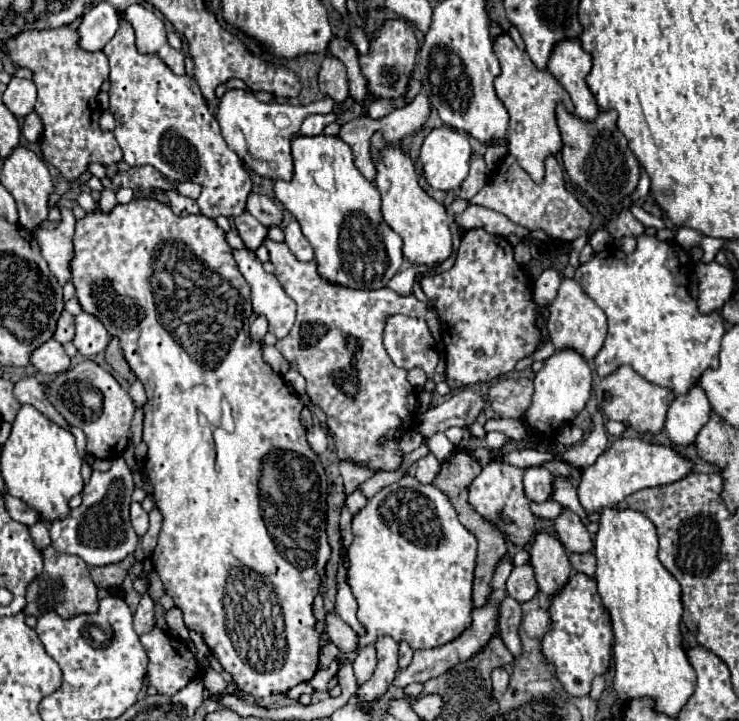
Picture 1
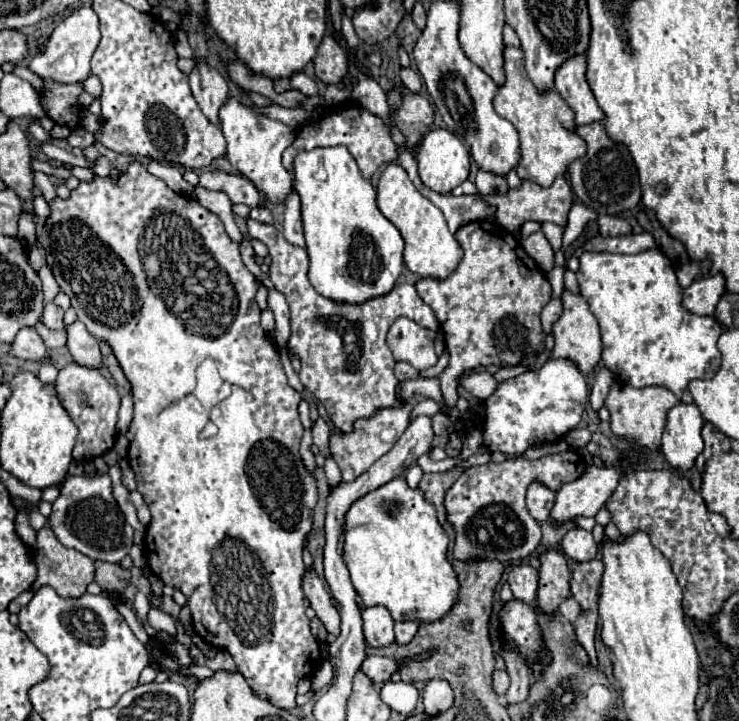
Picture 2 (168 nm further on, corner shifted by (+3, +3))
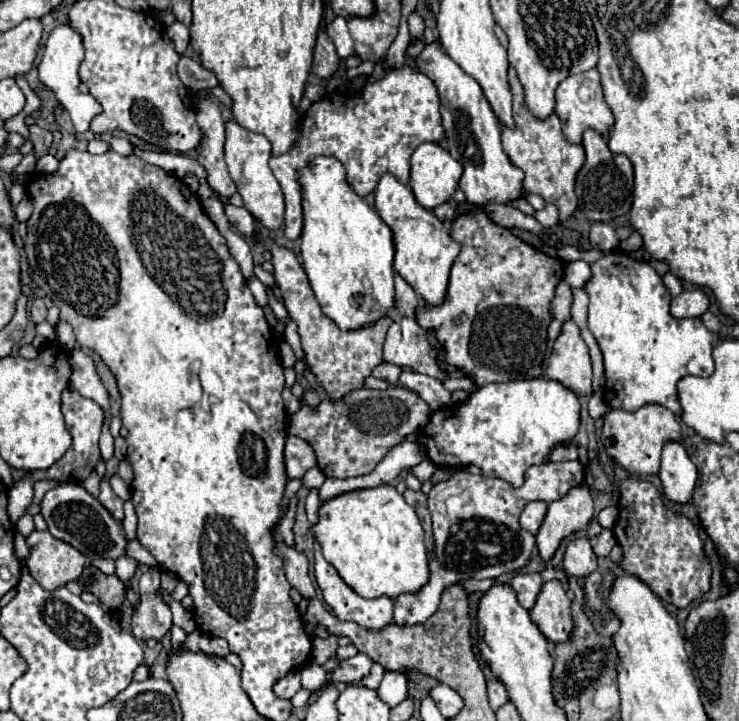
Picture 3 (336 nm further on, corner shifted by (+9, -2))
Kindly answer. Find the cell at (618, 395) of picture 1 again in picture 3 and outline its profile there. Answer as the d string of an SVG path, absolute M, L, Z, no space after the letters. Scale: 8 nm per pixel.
M646 404L634 412L628 410L610 410L604 416L604 426L600 440L606 452L630 474L656 474L660 468L660 452L662 446L670 440L680 440L680 424L676 416L660 406L660 404Z

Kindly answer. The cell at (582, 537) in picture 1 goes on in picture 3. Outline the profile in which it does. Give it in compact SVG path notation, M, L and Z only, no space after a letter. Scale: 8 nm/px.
M576 538L568 542L562 566L570 576L576 578L586 578L596 570L596 554L592 552L588 538Z

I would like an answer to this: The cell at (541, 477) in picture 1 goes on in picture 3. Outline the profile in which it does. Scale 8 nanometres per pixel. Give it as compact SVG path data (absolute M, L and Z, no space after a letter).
M540 500L528 502L528 506L524 508L524 512L520 516L520 526L524 530L536 534L538 528L540 528L540 524L542 524L542 520L544 520L544 516L546 516L546 508L548 508L546 502L540 502Z

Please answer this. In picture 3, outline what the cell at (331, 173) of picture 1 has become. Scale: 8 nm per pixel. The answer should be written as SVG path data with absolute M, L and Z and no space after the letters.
M316 156L310 166L298 170L298 182L302 188L304 228L300 254L310 286L320 302L320 308L332 318L342 330L354 330L368 326L382 318L394 306L394 238L384 220L376 214L368 202L358 196L346 180L346 170L340 160L332 156Z

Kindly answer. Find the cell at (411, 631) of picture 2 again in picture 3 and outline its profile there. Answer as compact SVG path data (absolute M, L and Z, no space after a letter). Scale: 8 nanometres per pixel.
M546 462L530 466L522 486L512 486L502 478L474 476L458 470L450 480L436 484L428 494L432 512L432 528L436 540L436 560L430 560L430 582L418 594L402 594L394 602L394 622L398 626L416 626L426 622L440 604L440 594L446 586L470 578L498 578L504 572L524 568L536 548L536 538L520 528L520 512L532 500L546 504L560 500L570 488L584 482L584 466L574 462Z

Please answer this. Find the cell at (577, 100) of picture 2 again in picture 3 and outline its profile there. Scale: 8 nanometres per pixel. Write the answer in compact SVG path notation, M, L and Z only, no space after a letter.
M588 70L584 74L568 76L564 82L560 82L560 86L556 90L556 114L562 120L562 130L564 130L566 138L574 144L582 142L582 132L586 128L594 128L602 136L608 134L608 128L612 126L614 116L612 116L608 104L604 102L602 88L600 88L600 76L598 76L596 70Z

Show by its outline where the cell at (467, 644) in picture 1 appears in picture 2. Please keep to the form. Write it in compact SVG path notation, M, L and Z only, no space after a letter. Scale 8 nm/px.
M366 655L366 659L362 661L360 667L372 681L376 683L386 683L390 681L390 675L394 671L398 671L398 663L394 659L388 657L380 657L380 655Z

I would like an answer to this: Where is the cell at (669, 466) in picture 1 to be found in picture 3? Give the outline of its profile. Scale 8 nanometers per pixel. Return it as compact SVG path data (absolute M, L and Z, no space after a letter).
M586 484L574 486L568 494L548 504L546 518L536 534L536 546L544 560L550 560L562 538L584 530L594 516L594 502Z

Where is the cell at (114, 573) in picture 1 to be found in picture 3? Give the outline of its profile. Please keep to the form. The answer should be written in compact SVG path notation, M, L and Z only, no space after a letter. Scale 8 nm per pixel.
M86 566L78 578L82 590L92 592L108 608L120 608L126 598L126 586L118 576L106 576L96 566Z

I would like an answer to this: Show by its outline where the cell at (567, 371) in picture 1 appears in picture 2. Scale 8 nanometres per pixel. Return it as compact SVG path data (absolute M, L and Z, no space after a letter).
M550 359L538 371L526 371L498 383L496 391L484 399L484 419L478 425L484 447L502 451L510 457L520 457L528 447L564 437L574 429L584 413L588 399L588 385L578 367L568 359Z

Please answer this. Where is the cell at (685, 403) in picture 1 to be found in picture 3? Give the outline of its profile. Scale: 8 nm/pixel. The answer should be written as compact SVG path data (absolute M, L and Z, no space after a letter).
M680 440L664 444L658 476L662 480L664 494L672 502L688 502L692 498L692 490L698 478L698 468Z

